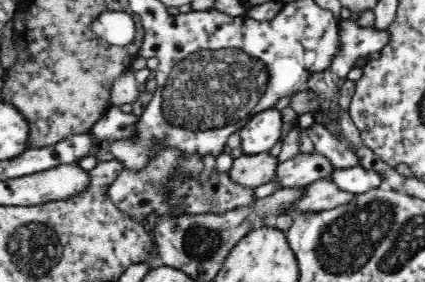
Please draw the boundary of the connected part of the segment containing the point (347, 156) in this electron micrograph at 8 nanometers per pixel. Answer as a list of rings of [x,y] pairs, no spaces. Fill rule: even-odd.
[[[314,124],[306,130],[307,136],[313,142],[314,151],[322,153],[330,159],[335,168],[347,169],[357,166],[357,158],[351,154],[351,150],[336,135],[323,125]]]

